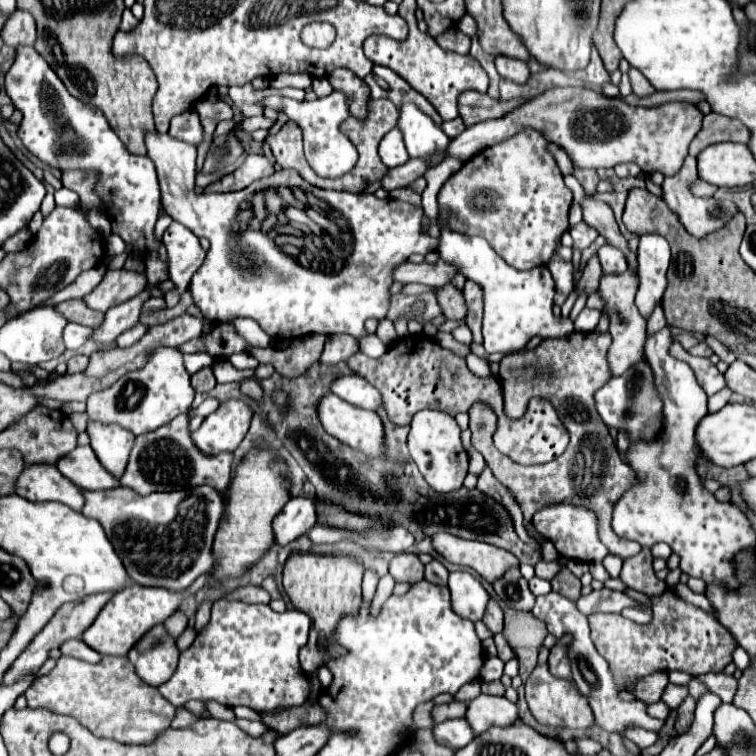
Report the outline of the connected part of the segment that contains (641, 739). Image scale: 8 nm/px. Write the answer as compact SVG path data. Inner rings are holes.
M627 729L625 737L631 739L639 749L645 749L645 747L649 747L649 745L653 745L657 741L657 733L645 731L645 729Z

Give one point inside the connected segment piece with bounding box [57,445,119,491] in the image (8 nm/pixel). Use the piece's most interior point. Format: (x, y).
(81, 467)

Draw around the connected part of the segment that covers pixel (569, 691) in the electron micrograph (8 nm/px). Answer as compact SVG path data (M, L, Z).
M547 663L537 665L535 671L529 675L529 679L525 681L525 697L527 697L533 717L547 727L587 729L593 725L593 711L589 707L587 697L583 697L573 683L567 683L567 679L555 679L555 675L551 675Z

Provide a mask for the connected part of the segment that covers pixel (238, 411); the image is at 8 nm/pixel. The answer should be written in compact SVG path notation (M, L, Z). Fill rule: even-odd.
M227 401L215 413L207 415L197 431L191 433L191 441L203 455L233 453L243 441L253 411L245 401Z

